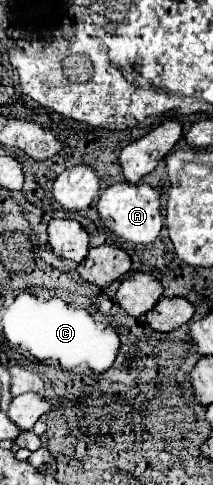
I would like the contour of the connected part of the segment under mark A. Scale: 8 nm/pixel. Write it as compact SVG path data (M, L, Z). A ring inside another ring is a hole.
M114 184L108 186L100 200L98 200L98 216L102 220L102 224L114 232L116 236L120 236L122 240L128 240L132 244L140 244L140 246L148 246L152 244L160 230L162 230L162 216L160 216L160 194L158 190L154 190L148 184Z

